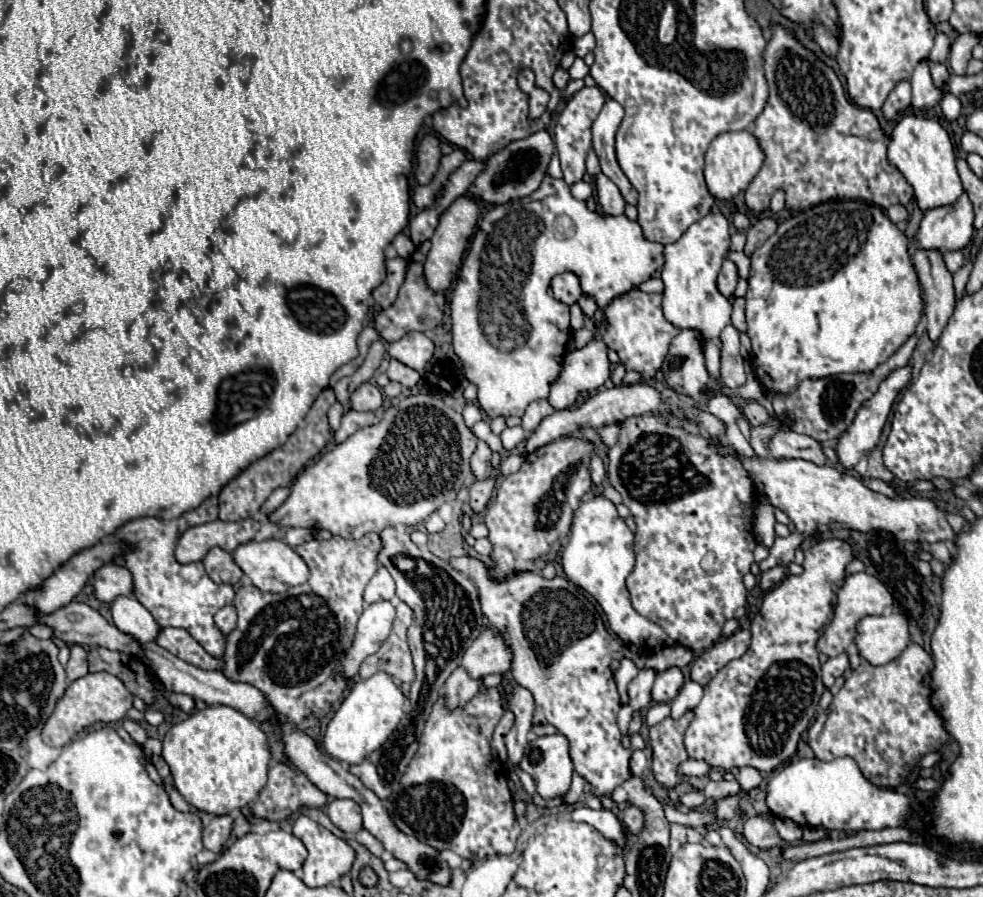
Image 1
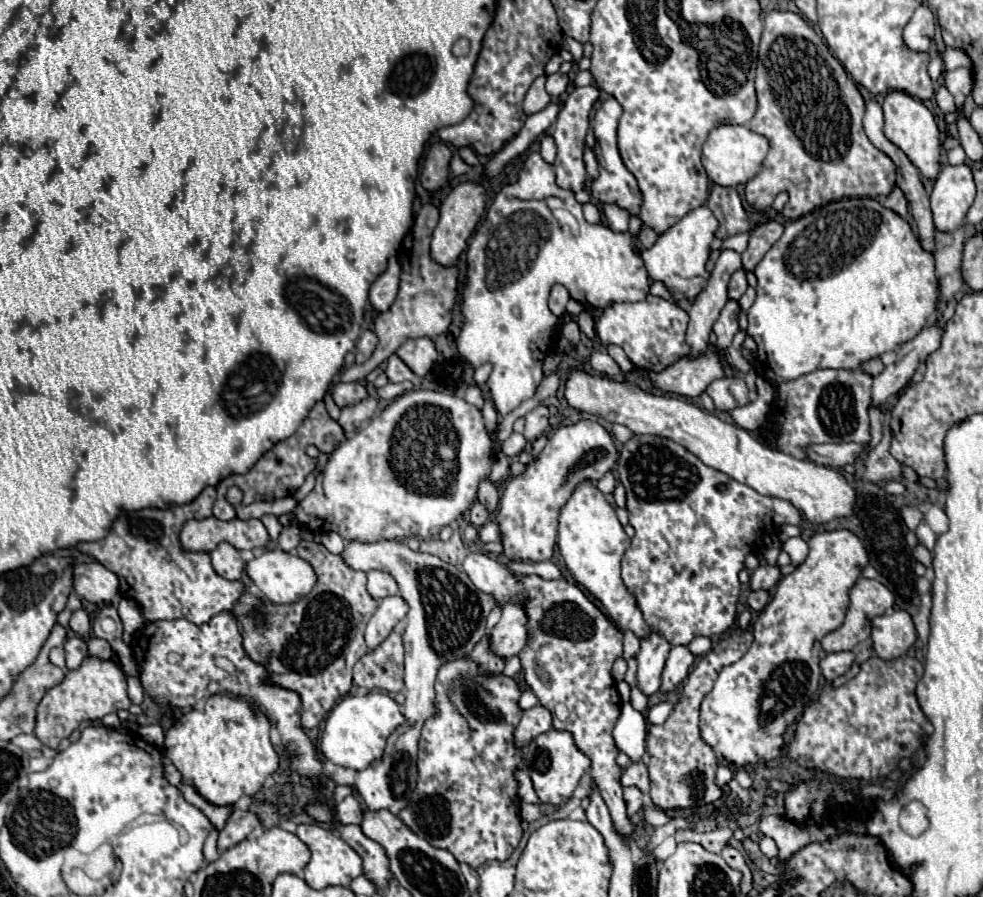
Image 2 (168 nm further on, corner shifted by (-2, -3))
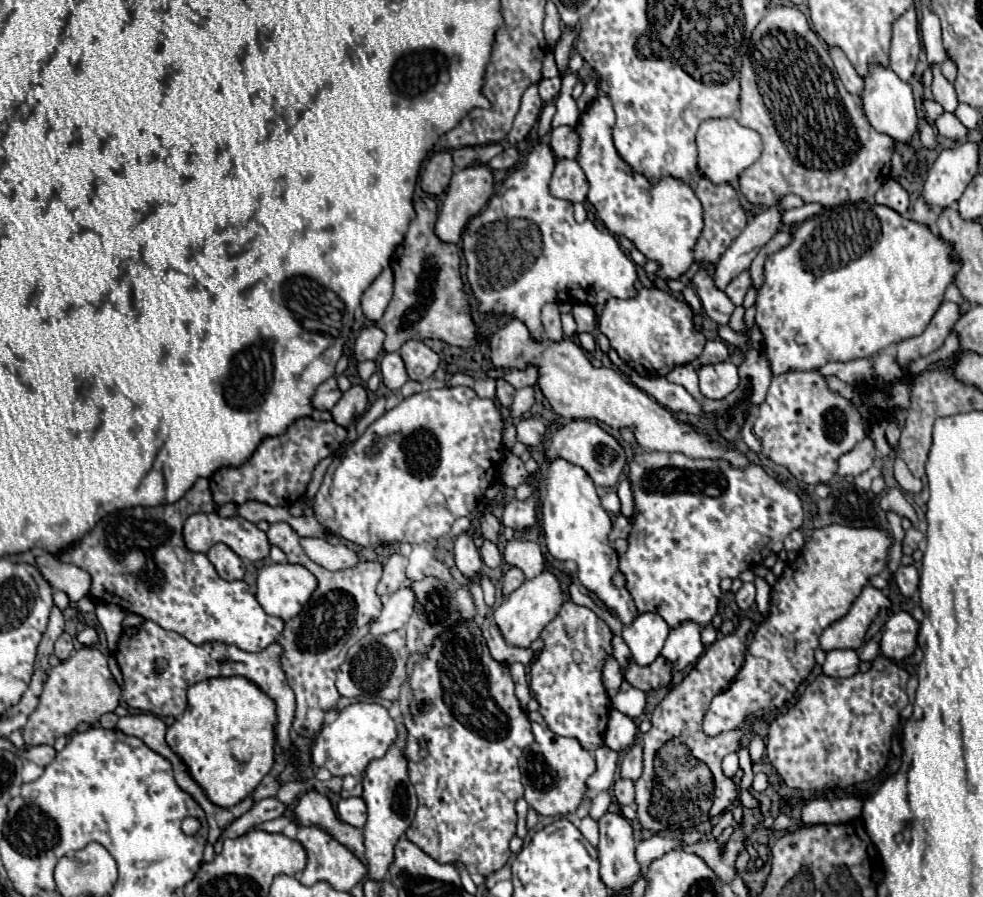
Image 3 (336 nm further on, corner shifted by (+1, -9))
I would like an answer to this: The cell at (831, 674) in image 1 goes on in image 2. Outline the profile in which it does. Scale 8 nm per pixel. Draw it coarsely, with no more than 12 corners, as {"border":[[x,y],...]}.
{"border":[[852,651],[830,653],[820,661],[826,681],[844,675],[854,663]]}

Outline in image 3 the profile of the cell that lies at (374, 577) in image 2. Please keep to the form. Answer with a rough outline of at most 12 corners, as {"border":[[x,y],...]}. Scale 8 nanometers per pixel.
{"border":[[393,553],[383,565],[377,593],[391,595],[405,581],[407,559]]}

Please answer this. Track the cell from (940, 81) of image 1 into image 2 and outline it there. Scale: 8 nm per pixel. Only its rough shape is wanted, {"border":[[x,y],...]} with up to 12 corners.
{"border":[[942,83],[936,91],[938,107],[944,113],[955,110],[954,98]]}

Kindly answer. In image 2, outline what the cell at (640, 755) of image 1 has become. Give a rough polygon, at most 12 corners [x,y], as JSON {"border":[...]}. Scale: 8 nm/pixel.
{"border":[[630,703],[612,735],[632,761],[646,753],[646,719]]}

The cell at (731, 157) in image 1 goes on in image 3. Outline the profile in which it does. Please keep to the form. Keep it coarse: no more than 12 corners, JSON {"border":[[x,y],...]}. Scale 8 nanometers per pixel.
{"border":[[733,117],[697,131],[699,171],[731,183],[759,159],[761,135]]}

